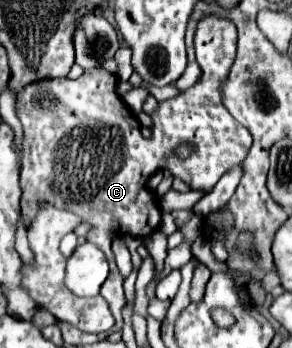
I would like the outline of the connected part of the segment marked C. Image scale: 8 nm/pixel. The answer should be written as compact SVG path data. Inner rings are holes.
M208 16L206 20L202 18L194 46L202 68L202 80L178 98L158 104L158 110L152 114L154 128L149 139L140 134L138 118L116 94L118 76L100 66L86 70L78 80L46 78L28 84L16 100L16 114L24 130L20 172L20 212L24 228L28 230L32 224L36 210L40 210L40 202L52 202L58 210L68 210L90 224L86 242L98 246L110 264L110 274L102 284L100 296L110 304L110 312L116 320L112 332L122 330L122 306L126 300L122 276L116 264L112 264L110 240L112 234L134 238L152 234L148 222L148 216L152 214L152 192L144 190L146 180L156 170L166 169L172 176L182 178L192 190L210 192L224 172L244 162L252 146L250 132L230 116L220 100L220 84L228 76L236 56L236 26L214 16ZM118 134L124 140L124 146L120 146L120 158L110 158L114 140L118 148ZM186 140L196 146L196 154L188 160L178 160L174 148Z

